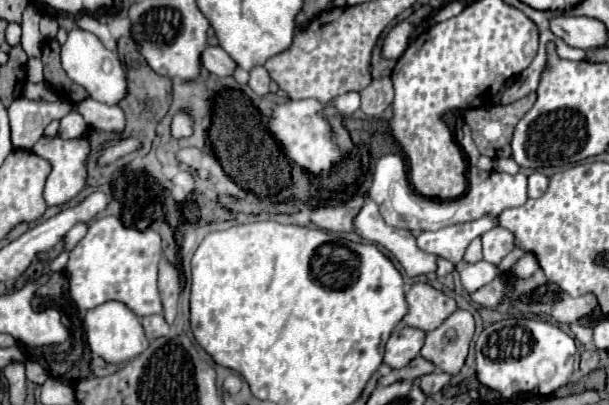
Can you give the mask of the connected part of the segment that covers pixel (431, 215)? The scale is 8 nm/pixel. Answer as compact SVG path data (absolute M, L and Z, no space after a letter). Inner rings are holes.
M387 154L377 162L373 174L373 202L379 206L383 220L389 226L405 228L411 232L421 230L439 230L457 222L469 222L473 218L481 218L485 214L501 214L507 208L521 206L527 200L527 182L525 174L505 174L505 172L481 172L477 168L469 170L469 190L461 198L453 200L436 200L423 196L409 184L405 160L397 154Z

